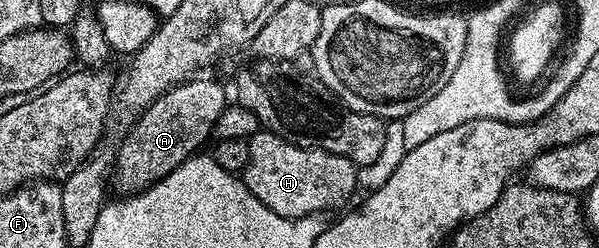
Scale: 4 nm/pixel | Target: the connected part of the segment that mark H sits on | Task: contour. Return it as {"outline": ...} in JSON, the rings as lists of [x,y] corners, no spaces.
{"outline":[[[259,130],[247,140],[249,165],[241,172],[243,183],[273,213],[286,219],[319,215],[330,207],[339,207],[357,191],[356,164],[337,153],[316,147],[302,147],[285,141],[271,131]]]}

